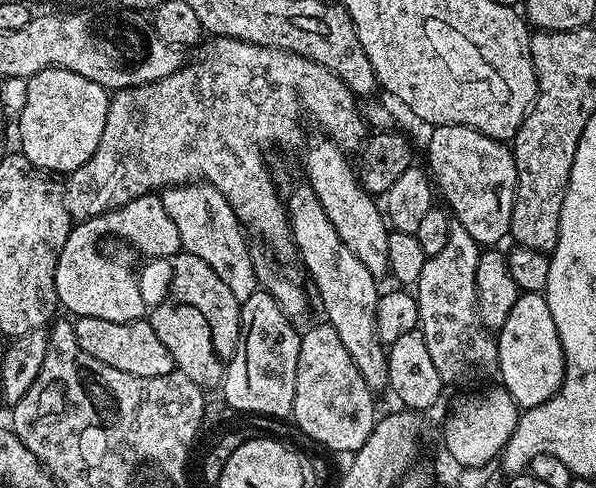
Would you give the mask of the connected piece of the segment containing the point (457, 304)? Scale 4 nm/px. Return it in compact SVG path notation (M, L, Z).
M453 221L446 247L438 255L426 258L423 273L419 273L415 284L423 341L427 341L427 350L431 352L431 361L435 361L435 369L439 369L442 384L461 387L457 389L484 384L489 381L484 379L498 374L494 332L481 326L477 312L475 269L479 269L481 253L482 248L475 237L471 237L463 225Z

